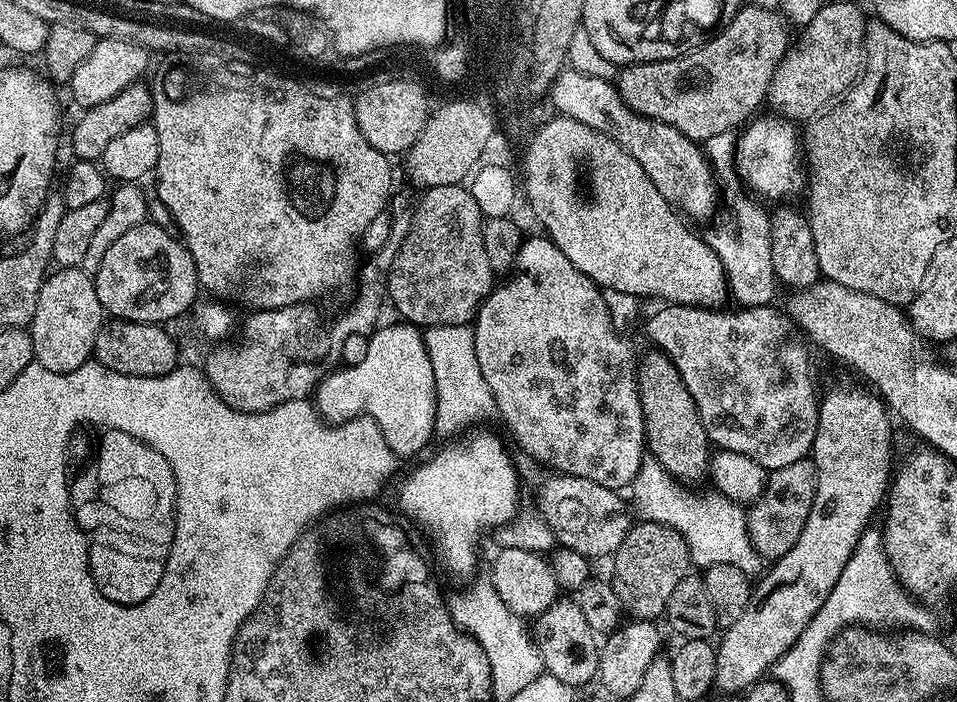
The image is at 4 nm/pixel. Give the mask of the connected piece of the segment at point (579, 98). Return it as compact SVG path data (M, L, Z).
M565 70L552 83L551 100L559 115L582 122L590 126L590 130L598 130L618 142L618 146L622 146L622 150L629 152L634 162L646 170L650 182L658 186L658 194L662 194L662 198L666 198L666 202L685 217L693 216L696 220L704 220L715 210L718 180L713 175L703 147L674 130L674 126L666 126L630 110L622 102L611 79L603 80L588 72Z

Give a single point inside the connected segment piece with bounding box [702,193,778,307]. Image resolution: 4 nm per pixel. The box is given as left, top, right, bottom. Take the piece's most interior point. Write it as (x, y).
(743, 248)

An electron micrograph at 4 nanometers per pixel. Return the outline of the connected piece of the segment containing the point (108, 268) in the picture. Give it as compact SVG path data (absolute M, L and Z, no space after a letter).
M152 223L126 230L106 250L106 258L102 258L94 279L98 302L109 317L164 326L169 323L167 320L178 319L192 303L197 303L196 292L201 291L201 286L194 258L183 239L172 237L162 225Z

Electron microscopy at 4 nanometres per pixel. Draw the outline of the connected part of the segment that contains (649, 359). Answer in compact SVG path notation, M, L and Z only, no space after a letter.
M659 350L651 351L639 357L636 370L647 451L651 459L657 460L681 485L696 486L692 484L708 476L709 438L702 426L698 406L672 360Z

